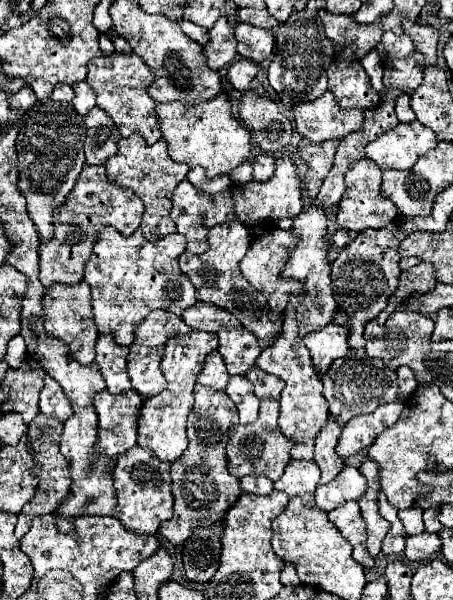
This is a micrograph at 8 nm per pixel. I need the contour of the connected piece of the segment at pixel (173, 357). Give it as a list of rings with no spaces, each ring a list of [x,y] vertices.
[[[192,330],[186,336],[176,336],[166,342],[162,356],[162,372],[166,378],[166,390],[144,400],[140,408],[138,420],[138,446],[144,450],[152,450],[160,460],[174,462],[188,446],[186,438],[186,418],[192,410],[194,398],[192,390],[196,384],[196,374],[202,370],[204,358],[208,352],[218,348],[218,336],[210,332]]]

